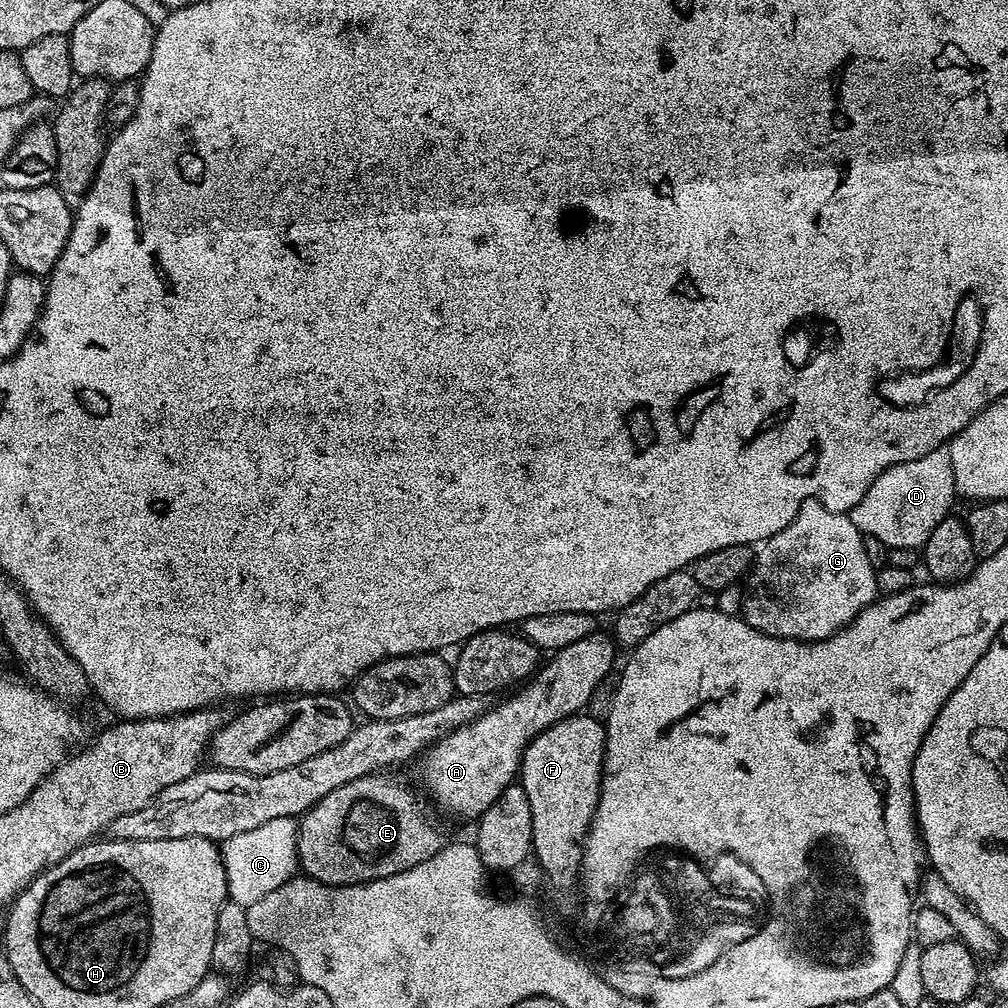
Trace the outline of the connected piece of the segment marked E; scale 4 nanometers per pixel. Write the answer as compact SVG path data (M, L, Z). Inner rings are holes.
M381 770L346 782L344 786L330 790L330 794L323 796L299 817L296 829L297 858L299 871L303 875L324 884L361 884L363 880L377 880L402 870L410 870L410 866L418 866L418 862L438 854L438 850L446 843L446 837L436 821L437 813L433 805L423 795L416 796L407 778L396 772L399 771Z

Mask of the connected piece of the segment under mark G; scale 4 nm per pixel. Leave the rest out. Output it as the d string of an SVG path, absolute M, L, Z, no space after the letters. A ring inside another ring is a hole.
M807 500L806 502L802 502L798 514L794 514L794 518L785 528L778 530L778 534L774 534L770 539L763 541L755 549L752 566L746 577L742 619L750 626L754 626L754 630L765 632L771 636L780 636L784 640L825 640L834 635L840 628L845 628L866 605L877 599L876 571L877 569L870 566L870 558L866 558L864 536L858 530L858 526L854 526L854 522L850 522L847 512L826 510L826 506L822 506L822 502Z

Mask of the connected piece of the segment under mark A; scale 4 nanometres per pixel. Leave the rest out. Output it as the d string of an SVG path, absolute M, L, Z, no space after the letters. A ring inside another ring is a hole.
M603 630L578 638L578 642L570 642L570 646L551 653L527 683L508 694L513 696L506 697L501 704L500 701L493 703L476 720L433 743L422 756L424 784L428 787L431 803L441 813L449 812L469 822L475 821L490 802L494 802L494 798L517 779L520 760L530 741L554 722L587 709L594 686L613 675L616 652L615 639Z

